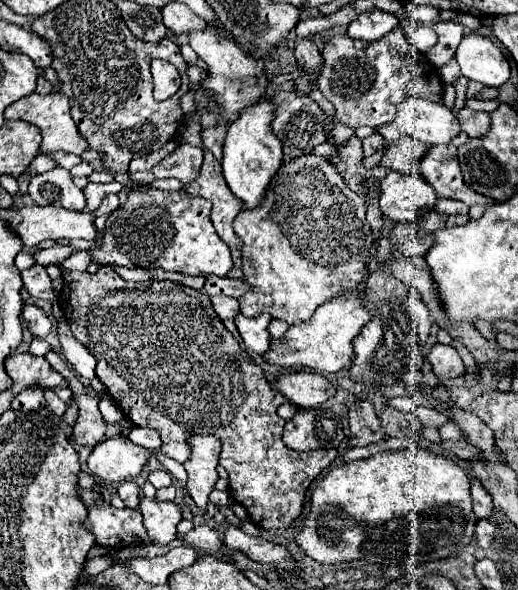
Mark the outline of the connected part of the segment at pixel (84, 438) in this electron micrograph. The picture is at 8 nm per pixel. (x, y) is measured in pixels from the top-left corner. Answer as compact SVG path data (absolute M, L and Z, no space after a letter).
M51 349L45 355L45 359L51 363L51 367L57 373L61 373L67 379L69 389L73 391L73 399L79 405L79 419L73 427L71 439L79 445L89 445L89 447L97 445L105 437L105 429L107 429L107 423L98 407L101 397L91 387L81 385L75 371L67 365L67 361L55 349Z

